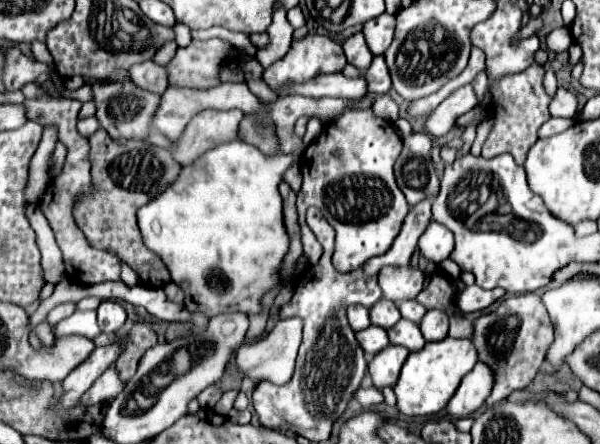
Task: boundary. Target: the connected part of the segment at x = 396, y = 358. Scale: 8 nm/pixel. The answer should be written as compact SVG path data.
M389 345L381 353L377 353L369 361L369 375L373 377L373 385L377 389L393 387L397 383L401 365L407 359L407 355L409 351L405 347L395 347L395 345Z

